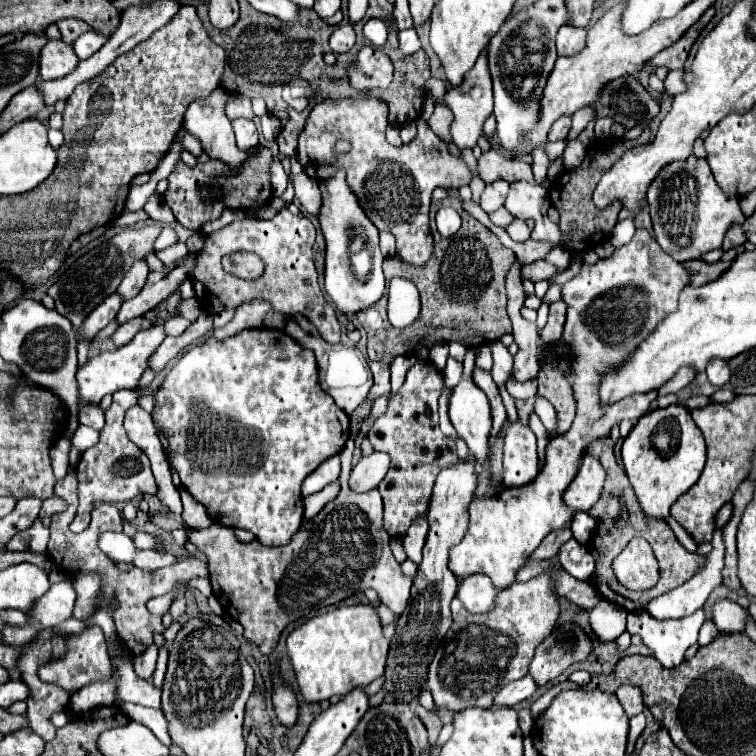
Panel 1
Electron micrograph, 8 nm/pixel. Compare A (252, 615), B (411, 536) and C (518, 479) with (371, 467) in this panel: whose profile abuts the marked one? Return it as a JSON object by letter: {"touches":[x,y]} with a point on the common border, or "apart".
{"A":{"touches":[353,489]},"B":"apart","C":"apart"}

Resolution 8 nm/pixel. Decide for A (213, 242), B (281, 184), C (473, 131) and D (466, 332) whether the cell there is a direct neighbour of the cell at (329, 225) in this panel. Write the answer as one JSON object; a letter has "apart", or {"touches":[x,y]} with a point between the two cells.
{"A":{"touches":[329,300]},"B":"apart","C":"apart","D":{"touches":[383,271]}}

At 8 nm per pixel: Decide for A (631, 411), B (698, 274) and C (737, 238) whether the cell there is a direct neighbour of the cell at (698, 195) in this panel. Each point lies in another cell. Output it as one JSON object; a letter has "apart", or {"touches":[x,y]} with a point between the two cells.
{"A":{"touches":[666,252]},"B":{"touches":[690,260]},"C":{"touches":[727,229]}}

